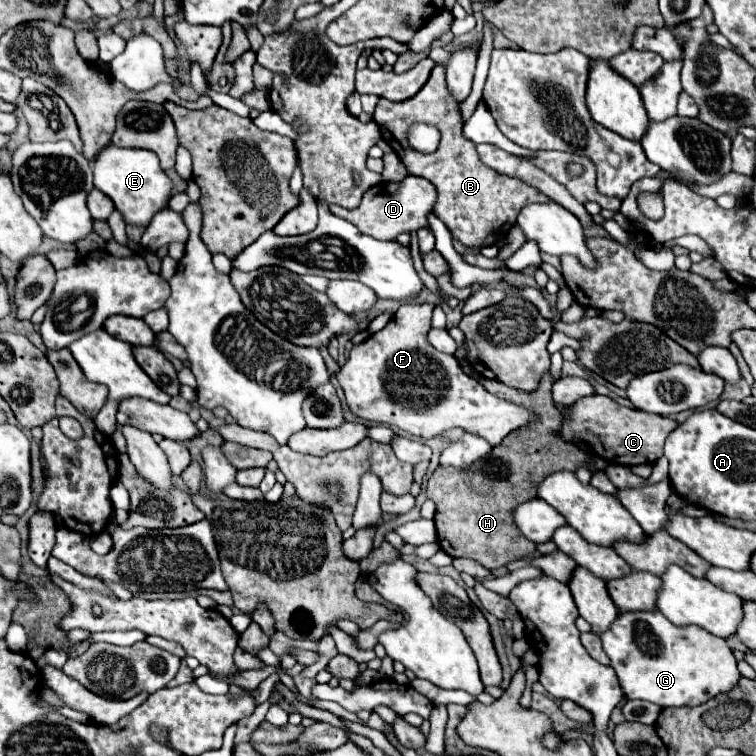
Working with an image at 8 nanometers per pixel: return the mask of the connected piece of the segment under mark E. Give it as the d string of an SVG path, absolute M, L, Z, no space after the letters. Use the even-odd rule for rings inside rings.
M109 145L93 161L93 177L95 177L93 179L95 187L103 191L107 197L111 197L111 201L115 203L117 211L123 215L127 225L147 227L151 215L167 209L167 203L171 199L171 187L173 187L171 179L159 167L157 155L145 149L121 149Z

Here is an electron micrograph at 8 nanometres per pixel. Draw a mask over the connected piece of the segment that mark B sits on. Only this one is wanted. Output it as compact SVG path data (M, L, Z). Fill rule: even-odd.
M435 65L429 81L423 85L423 89L415 97L401 103L379 99L375 109L375 121L381 129L383 139L401 157L409 175L425 177L435 185L439 197L433 213L447 225L453 239L457 239L465 247L481 249L487 245L497 245L497 241L503 241L507 237L507 231L511 229L511 225L515 225L517 213L525 205L551 201L547 195L539 193L535 187L523 183L521 179L501 175L479 161L475 143L467 141L461 135L463 121L459 115L457 101L453 101L447 93L443 65ZM415 123L427 123L439 129L441 141L437 151L420 153L407 143L407 133Z

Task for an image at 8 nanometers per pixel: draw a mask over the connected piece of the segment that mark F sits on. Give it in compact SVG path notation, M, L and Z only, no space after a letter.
M405 303L381 331L353 345L349 359L337 373L345 399L361 419L399 427L415 437L431 439L453 427L461 427L495 447L509 431L527 425L531 415L527 409L491 395L459 367L453 355L439 353L427 341L433 307Z

